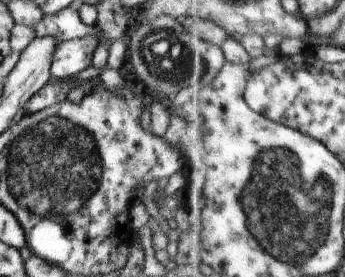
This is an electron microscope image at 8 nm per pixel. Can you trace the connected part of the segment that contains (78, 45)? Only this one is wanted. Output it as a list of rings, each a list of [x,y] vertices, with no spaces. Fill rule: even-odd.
[[[98,36],[60,41],[56,44],[50,76],[54,78],[74,77],[92,65],[92,54],[102,40]]]

